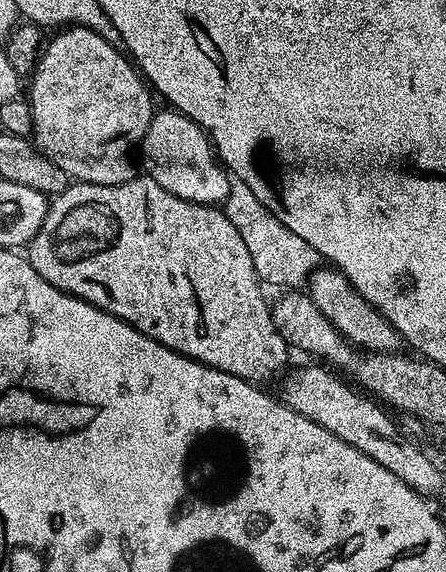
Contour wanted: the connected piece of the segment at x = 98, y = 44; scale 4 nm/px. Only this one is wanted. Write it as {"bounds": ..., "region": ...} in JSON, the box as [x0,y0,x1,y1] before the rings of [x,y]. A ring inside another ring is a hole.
{"bounds":[29,25,153,185],"region":[[[80,25],[63,27],[58,30],[59,33],[55,38],[48,40],[44,44],[43,51],[39,55],[38,61],[35,63],[35,72],[30,74],[31,94],[29,100],[31,102],[31,110],[33,111],[33,144],[36,149],[41,150],[46,157],[53,159],[53,163],[57,163],[57,167],[61,167],[61,171],[67,173],[68,178],[74,179],[76,182],[84,185],[120,185],[126,181],[130,181],[136,176],[137,165],[131,162],[131,152],[136,152],[137,146],[142,142],[145,131],[151,122],[153,106],[151,106],[152,90],[149,88],[142,72],[133,64],[130,56],[115,41],[107,41],[97,31],[86,29]]]}

